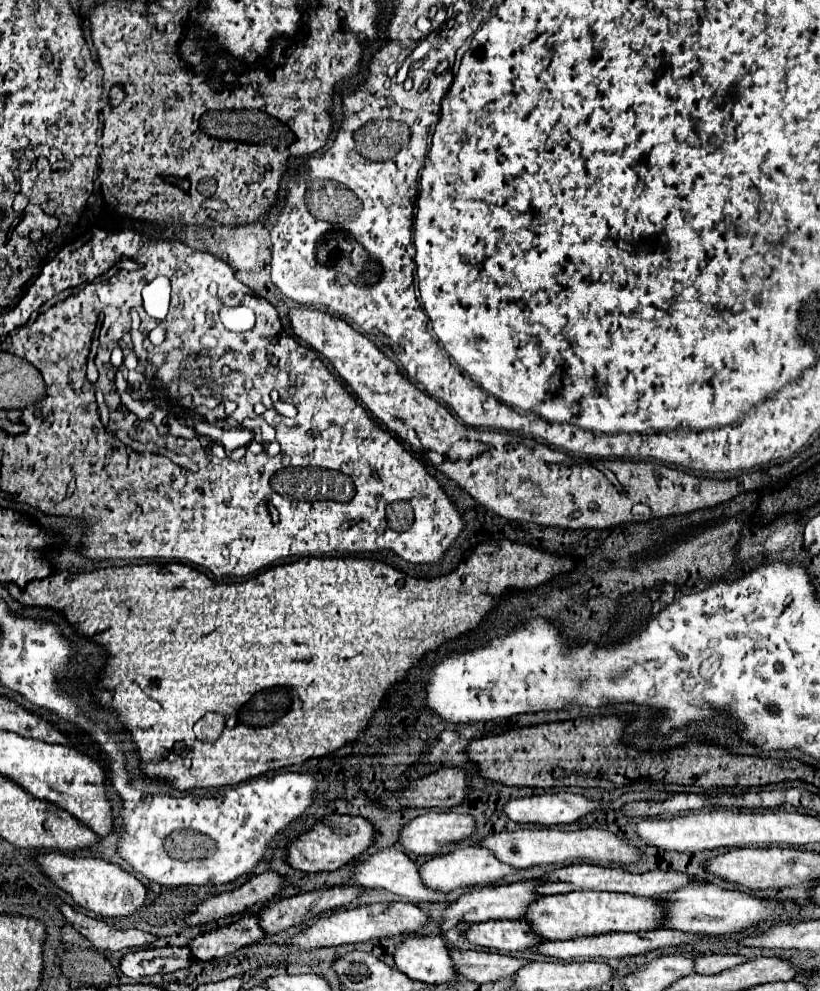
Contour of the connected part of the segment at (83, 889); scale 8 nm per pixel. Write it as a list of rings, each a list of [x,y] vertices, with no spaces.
[[[39,853],[35,855],[35,865],[43,875],[47,875],[59,889],[69,893],[77,905],[87,907],[93,913],[105,915],[105,917],[123,917],[139,907],[143,907],[147,889],[141,885],[141,881],[129,873],[125,873],[121,867],[111,865],[103,859],[95,857],[69,857],[63,853]]]

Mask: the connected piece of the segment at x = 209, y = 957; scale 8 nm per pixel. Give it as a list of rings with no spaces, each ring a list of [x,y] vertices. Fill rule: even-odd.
[[[243,915],[239,921],[227,927],[213,929],[209,933],[191,939],[187,947],[195,961],[213,961],[213,959],[221,959],[231,951],[257,943],[261,937],[265,937],[265,931],[259,927],[257,917]]]

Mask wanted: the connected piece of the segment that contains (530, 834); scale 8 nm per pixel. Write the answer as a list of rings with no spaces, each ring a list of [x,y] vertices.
[[[519,829],[519,831],[503,831],[489,833],[479,843],[479,847],[489,849],[499,861],[515,867],[527,869],[541,863],[565,863],[575,859],[599,859],[599,861],[619,861],[619,863],[635,863],[641,853],[635,847],[629,847],[621,837],[603,831],[603,829],[579,829],[579,831],[559,831],[559,829]]]

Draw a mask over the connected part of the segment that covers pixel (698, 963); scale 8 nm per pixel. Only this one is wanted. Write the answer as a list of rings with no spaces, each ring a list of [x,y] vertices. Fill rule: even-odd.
[[[703,955],[703,957],[695,957],[695,971],[703,973],[703,975],[713,975],[713,973],[721,973],[725,969],[737,967],[741,963],[745,963],[747,957],[743,955]]]

